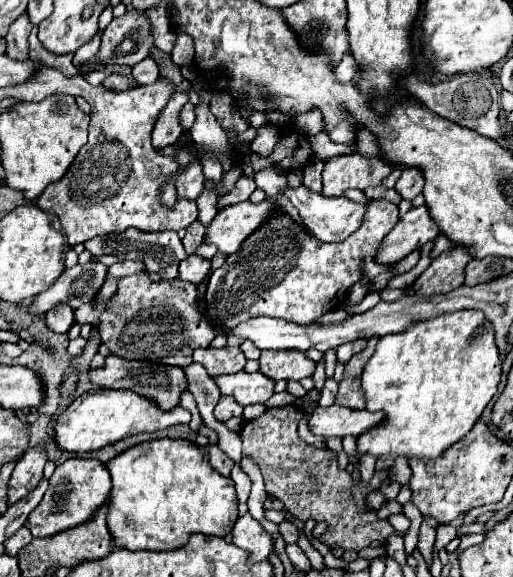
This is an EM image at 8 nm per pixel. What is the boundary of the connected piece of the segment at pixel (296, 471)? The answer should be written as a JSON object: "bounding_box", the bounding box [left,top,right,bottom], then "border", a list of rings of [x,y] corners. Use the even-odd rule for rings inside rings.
{"bounding_box":[241,405,405,551],"border":[[[295,405],[271,407],[259,419],[247,421],[241,431],[243,455],[251,455],[265,479],[265,489],[269,495],[281,499],[289,513],[297,519],[315,519],[325,521],[327,531],[319,539],[327,545],[341,545],[345,549],[361,551],[366,547],[381,547],[391,535],[405,537],[391,527],[389,519],[379,519],[377,511],[367,505],[367,495],[377,491],[387,479],[389,471],[375,471],[371,483],[355,483],[347,471],[339,471],[337,453],[329,449],[317,449],[307,445],[297,435],[297,425],[303,419],[303,411]]]}

